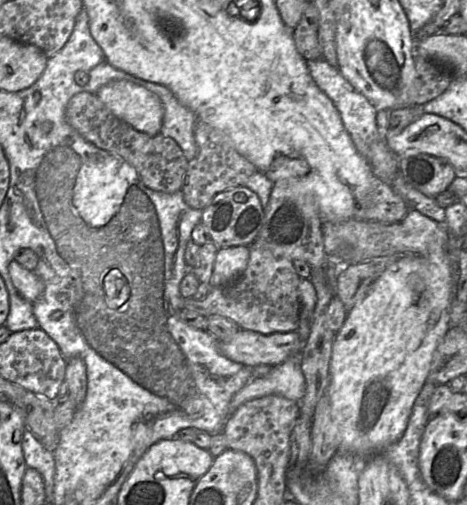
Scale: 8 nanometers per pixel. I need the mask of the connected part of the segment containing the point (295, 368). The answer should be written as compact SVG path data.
M293 355L272 367L266 375L253 377L230 402L230 414L245 402L268 395L280 395L299 402L305 393L300 355Z

